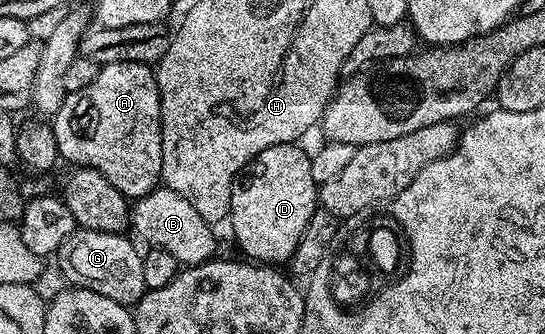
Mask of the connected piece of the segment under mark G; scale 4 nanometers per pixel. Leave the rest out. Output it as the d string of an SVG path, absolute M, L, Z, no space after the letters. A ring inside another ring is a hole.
M79 228L59 247L57 261L60 274L67 279L68 285L105 294L105 298L113 298L113 302L124 306L138 304L144 292L148 291L142 270L143 257L127 238L118 232Z

